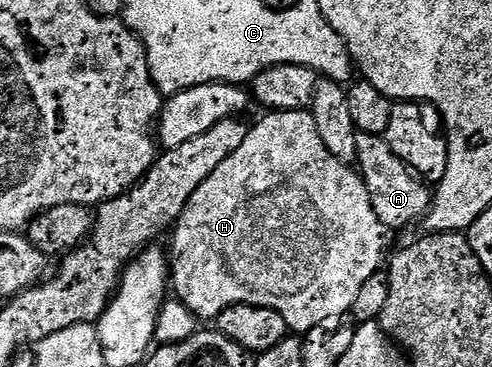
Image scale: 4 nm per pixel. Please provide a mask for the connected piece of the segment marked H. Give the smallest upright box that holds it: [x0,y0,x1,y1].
[171,111,387,334]

